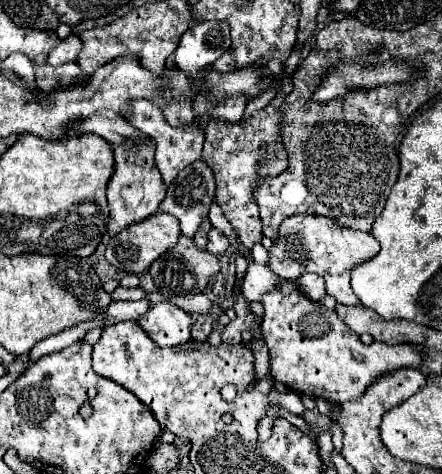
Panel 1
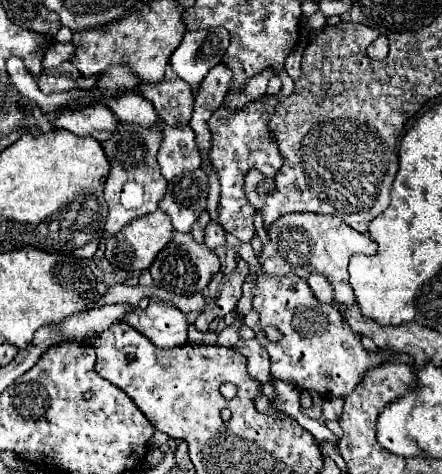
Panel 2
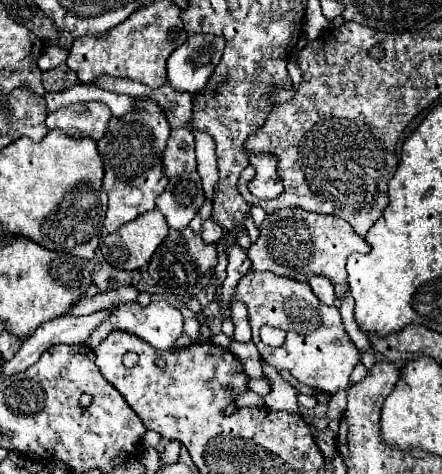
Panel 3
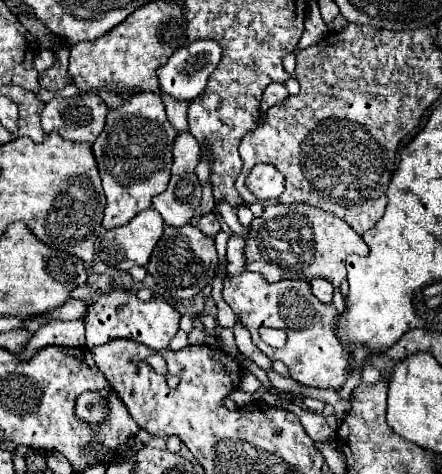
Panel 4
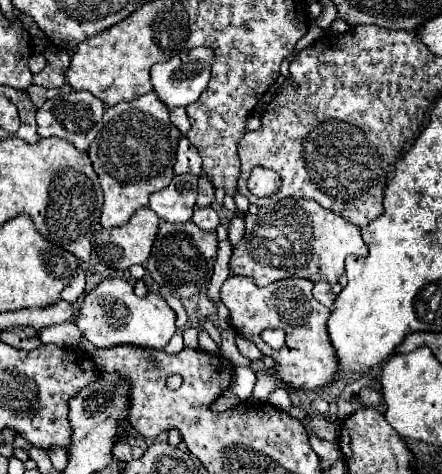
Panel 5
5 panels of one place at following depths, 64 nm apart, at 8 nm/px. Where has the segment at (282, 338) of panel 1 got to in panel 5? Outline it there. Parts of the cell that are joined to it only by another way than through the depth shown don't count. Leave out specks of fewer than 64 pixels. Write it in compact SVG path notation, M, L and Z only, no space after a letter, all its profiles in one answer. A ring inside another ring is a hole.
M228 276L220 290L220 300L228 306L232 326L252 340L264 354L276 360L276 376L268 376L264 372L257 372L257 381L252 397L267 400L272 390L278 388L278 382L286 382L294 388L316 390L330 386L340 372L340 362L336 360L336 350L328 336L328 318L330 310L322 306L312 296L312 280L306 278L286 278L274 282L270 286L258 288L250 276ZM266 328L282 328L286 330L286 346L280 350L272 350L268 344L262 342L260 332Z

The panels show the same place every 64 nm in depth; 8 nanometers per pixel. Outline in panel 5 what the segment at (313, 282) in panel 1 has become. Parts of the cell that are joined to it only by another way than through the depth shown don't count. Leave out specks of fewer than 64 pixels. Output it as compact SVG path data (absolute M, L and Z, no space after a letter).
M314 282L314 298L320 302L320 304L324 304L324 306L328 306L328 308L332 308L334 306L334 300L336 300L336 296L334 296L334 292L332 292L332 286L328 284L328 282Z

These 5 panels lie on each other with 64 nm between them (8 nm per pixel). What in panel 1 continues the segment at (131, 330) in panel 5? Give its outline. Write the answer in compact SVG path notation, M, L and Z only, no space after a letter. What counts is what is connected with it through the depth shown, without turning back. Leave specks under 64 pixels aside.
M164 300L150 306L144 320L140 320L140 326L160 348L180 346L190 340L192 316Z

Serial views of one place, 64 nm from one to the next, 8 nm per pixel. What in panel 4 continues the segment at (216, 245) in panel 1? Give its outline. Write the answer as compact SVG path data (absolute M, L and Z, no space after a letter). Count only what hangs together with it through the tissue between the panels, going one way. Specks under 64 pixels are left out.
M214 212L210 214L204 214L198 222L198 228L206 234L206 236L216 236L220 232L220 222L218 222L218 216Z

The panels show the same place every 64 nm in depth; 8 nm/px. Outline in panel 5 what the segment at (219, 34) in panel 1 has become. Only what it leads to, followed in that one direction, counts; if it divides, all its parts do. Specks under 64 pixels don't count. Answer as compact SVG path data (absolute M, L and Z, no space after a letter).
M198 46L198 48L192 48L192 50L176 54L172 60L168 60L164 64L154 64L152 66L152 86L154 86L154 92L160 96L160 100L168 108L192 104L200 96L200 92L204 92L204 88L206 88L206 84L210 80L212 60L214 58L216 58L216 52L212 48Z

